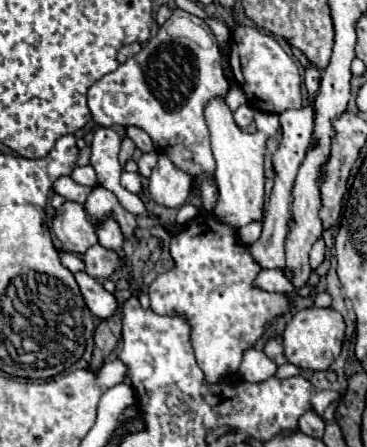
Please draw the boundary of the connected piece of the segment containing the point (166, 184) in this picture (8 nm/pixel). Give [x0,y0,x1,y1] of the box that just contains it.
[149,154,191,208]

